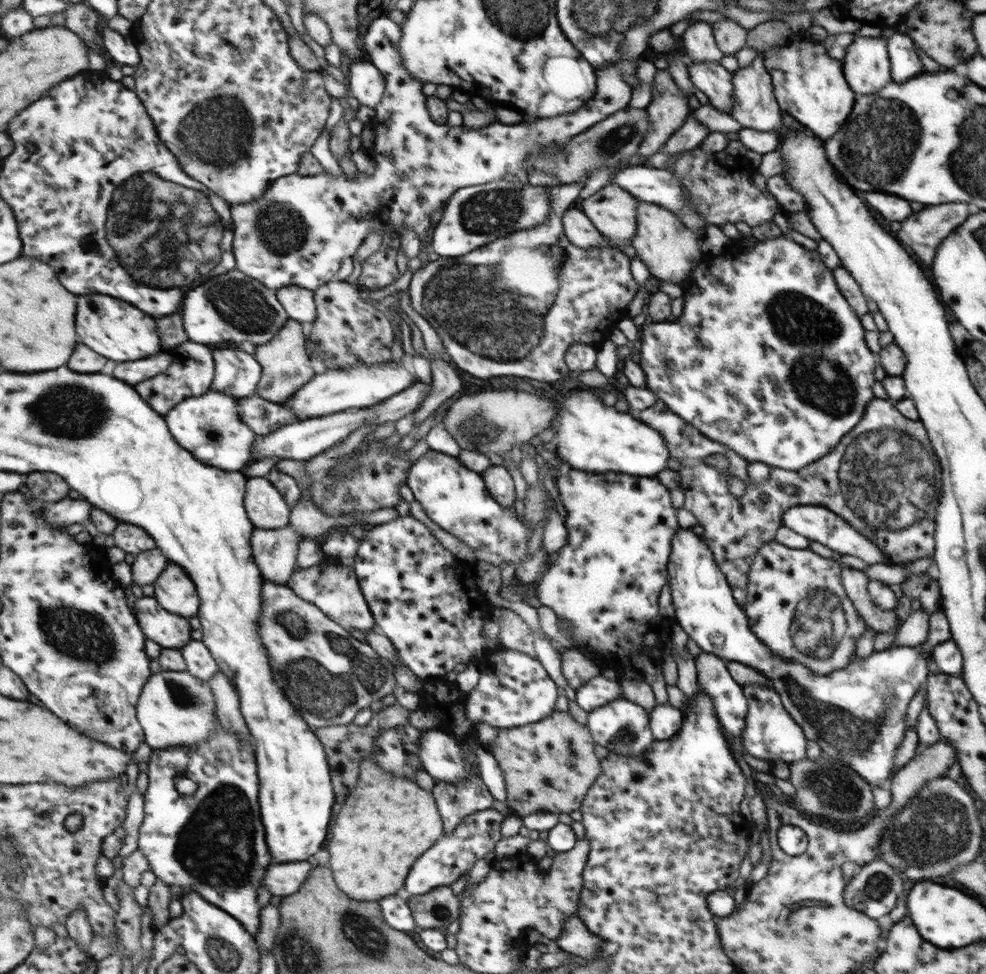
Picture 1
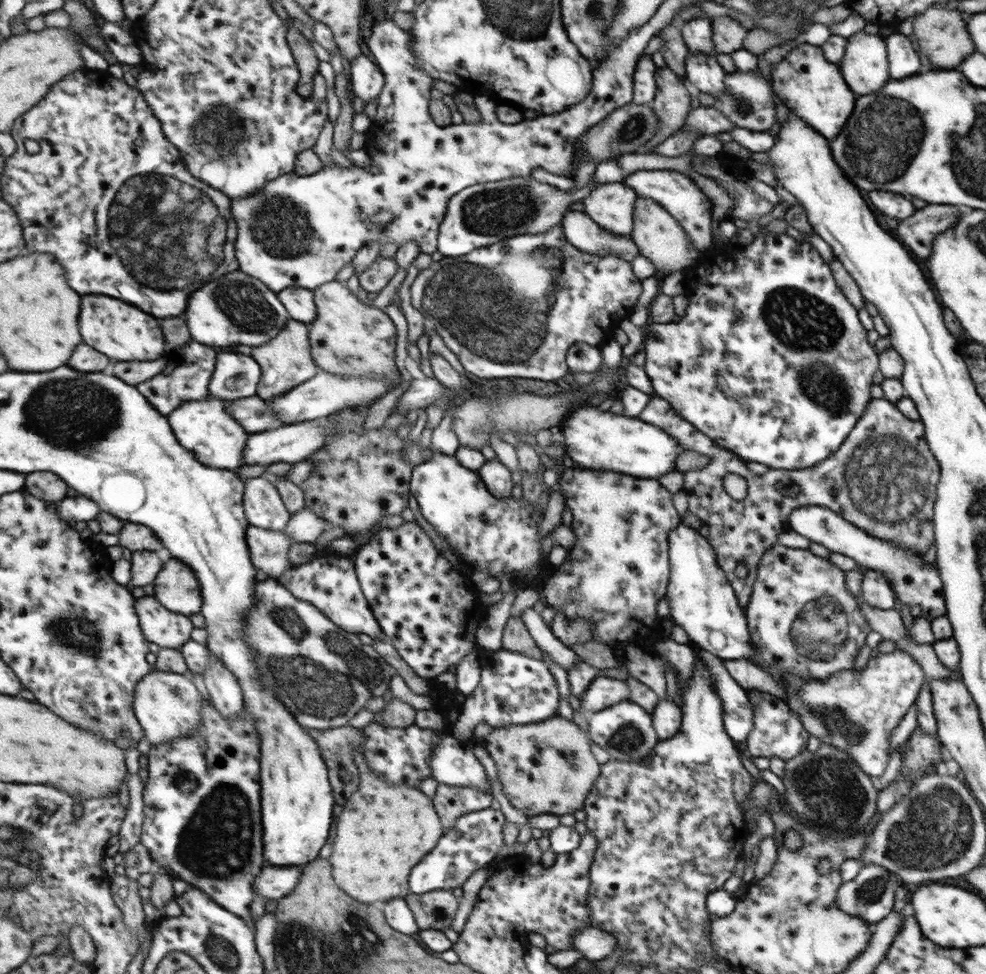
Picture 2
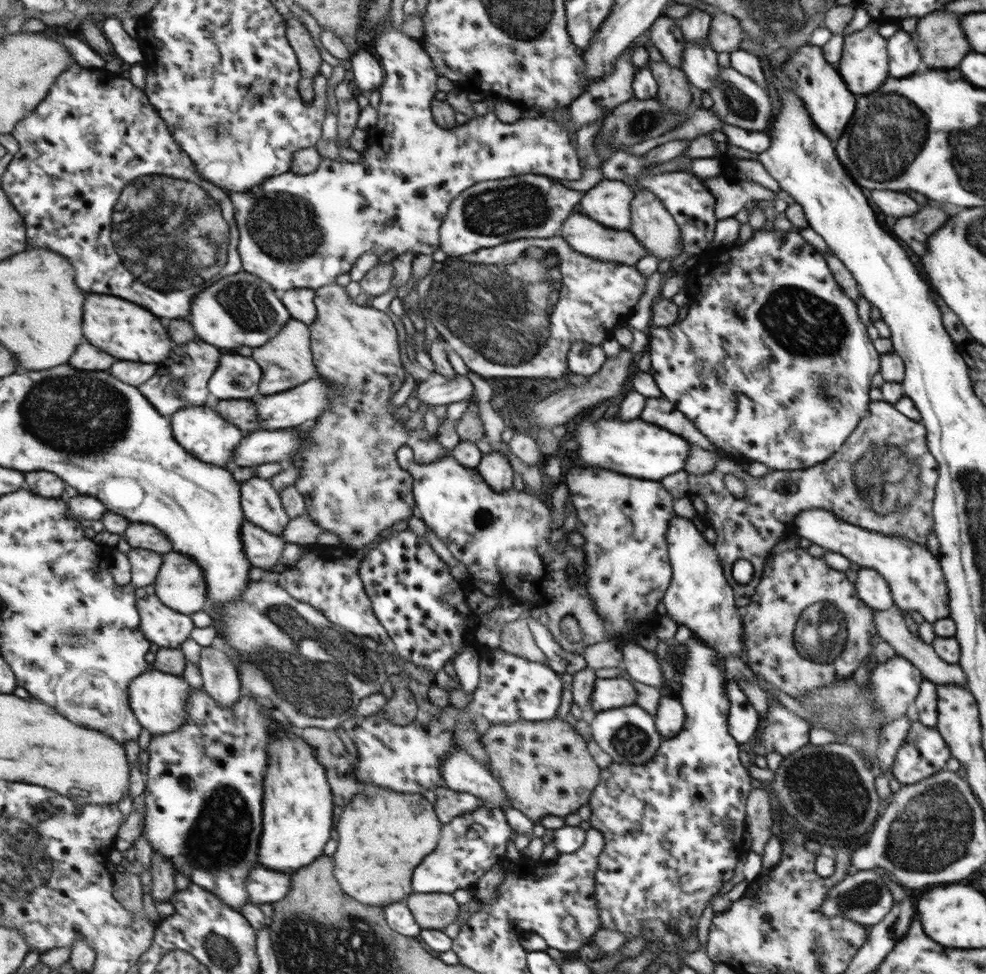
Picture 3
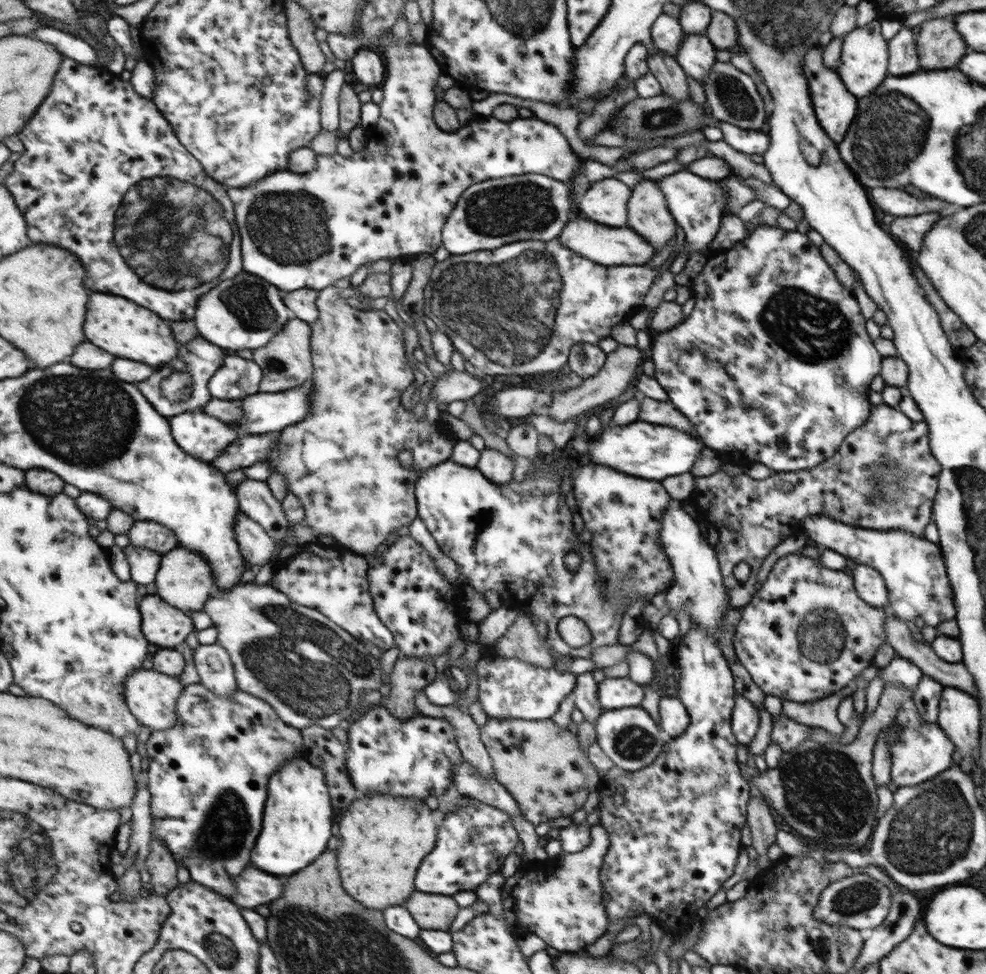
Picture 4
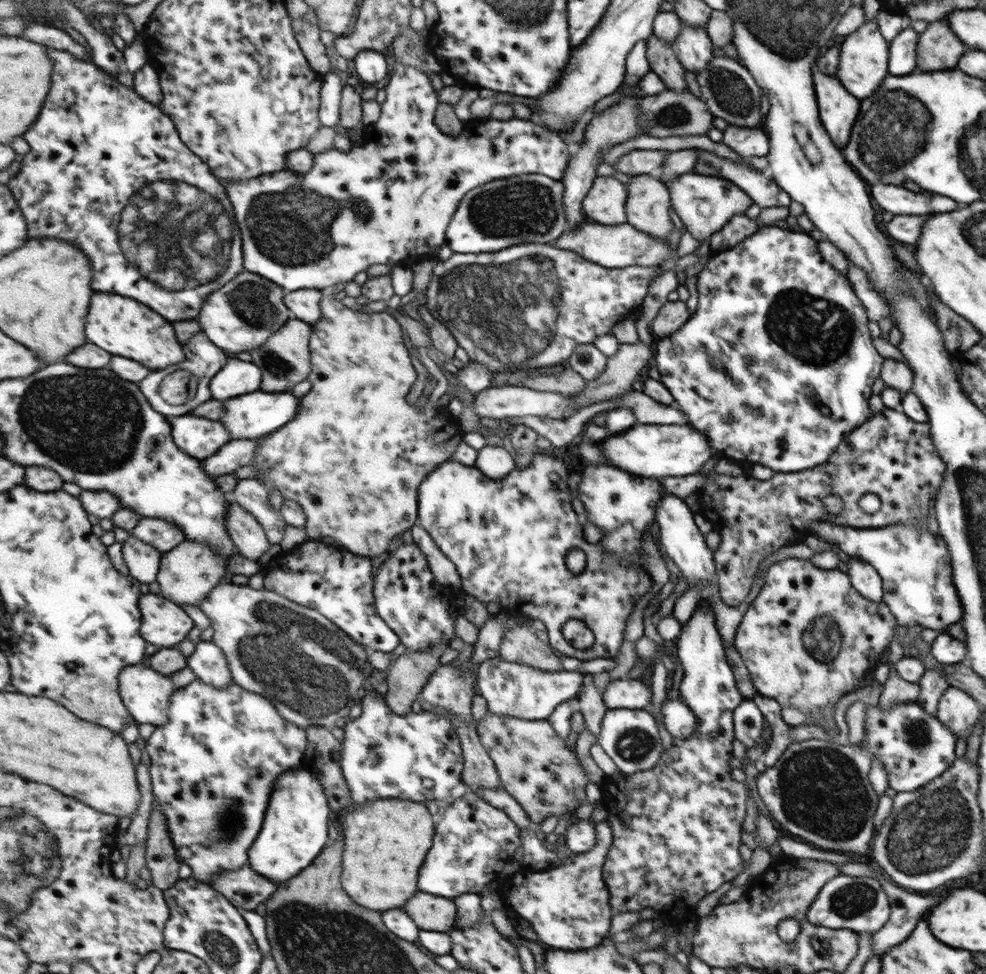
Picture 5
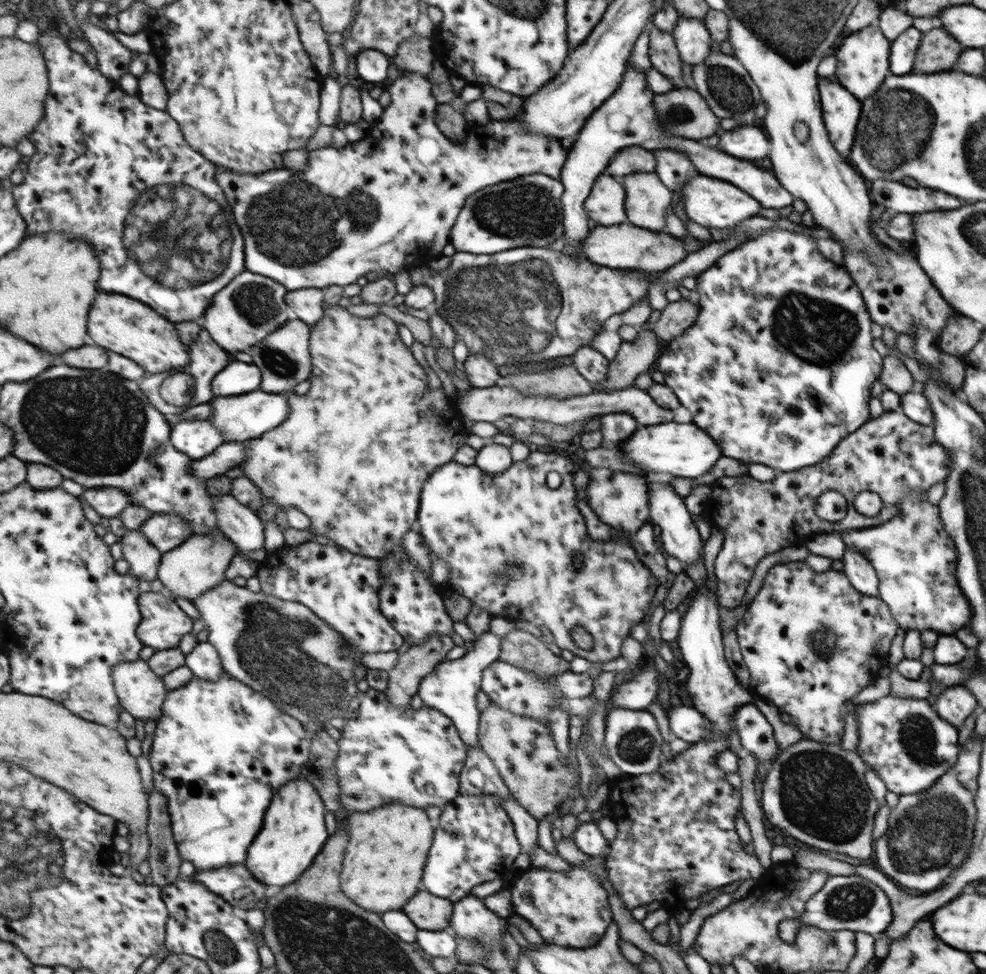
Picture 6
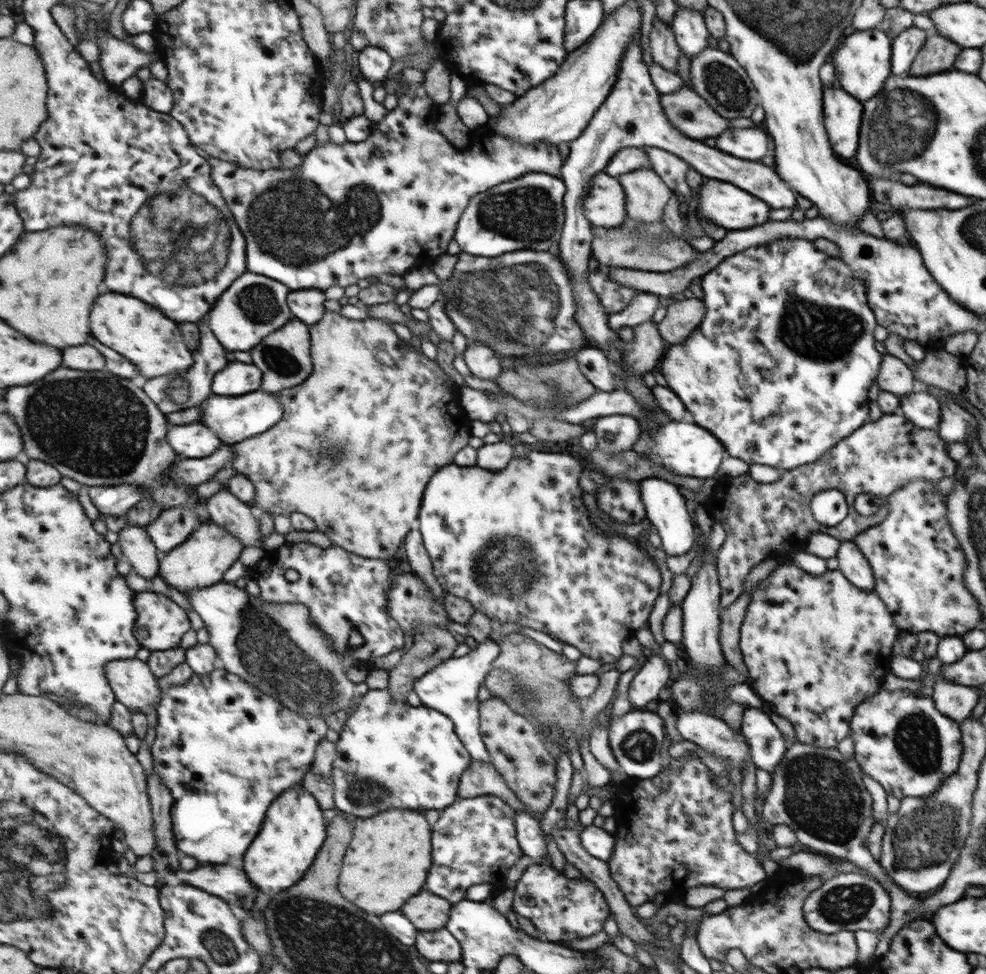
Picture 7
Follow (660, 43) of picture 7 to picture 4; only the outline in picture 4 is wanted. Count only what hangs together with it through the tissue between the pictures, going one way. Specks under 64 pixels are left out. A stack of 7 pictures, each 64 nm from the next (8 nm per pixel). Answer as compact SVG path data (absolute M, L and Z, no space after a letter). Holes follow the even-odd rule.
M657 49L656 54L648 54L646 65L648 72L653 74L659 82L662 94L675 98L675 102L689 98L687 83L685 82L687 80L686 74L673 57L666 56Z

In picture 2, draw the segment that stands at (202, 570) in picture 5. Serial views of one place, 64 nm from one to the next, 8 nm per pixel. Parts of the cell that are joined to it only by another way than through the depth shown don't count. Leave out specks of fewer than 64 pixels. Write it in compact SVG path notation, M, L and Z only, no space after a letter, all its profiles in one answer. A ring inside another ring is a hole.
M166 555L163 570L154 582L154 595L163 606L191 616L202 612L202 584L191 566Z

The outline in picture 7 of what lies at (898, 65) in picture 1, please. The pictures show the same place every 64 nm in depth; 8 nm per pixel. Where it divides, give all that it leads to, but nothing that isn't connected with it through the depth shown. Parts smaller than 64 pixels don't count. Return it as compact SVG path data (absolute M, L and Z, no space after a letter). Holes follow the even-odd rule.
M914 26L894 36L891 67L895 75L903 74L910 69L919 54L923 40L925 32Z

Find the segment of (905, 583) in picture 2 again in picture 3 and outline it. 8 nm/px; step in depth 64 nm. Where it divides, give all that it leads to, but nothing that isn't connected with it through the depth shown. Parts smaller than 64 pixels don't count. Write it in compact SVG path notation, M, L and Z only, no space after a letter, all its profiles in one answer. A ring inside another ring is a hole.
M823 509L801 510L793 522L792 533L821 546L826 551L843 555L859 567L877 571L885 579L887 586L890 586L893 604L901 615L916 610L925 622L931 624L949 616L950 594L945 576L942 574L937 556L933 556L927 546L921 546L902 537L891 537L864 530L852 523L843 522L843 519L832 515L831 511Z

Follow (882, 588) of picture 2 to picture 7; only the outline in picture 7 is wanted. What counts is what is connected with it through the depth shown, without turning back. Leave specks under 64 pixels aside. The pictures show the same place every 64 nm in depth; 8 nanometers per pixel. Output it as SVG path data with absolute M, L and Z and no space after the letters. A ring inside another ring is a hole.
M841 541L839 549L834 556L837 560L837 570L859 590L873 591L873 573L867 559L851 541Z

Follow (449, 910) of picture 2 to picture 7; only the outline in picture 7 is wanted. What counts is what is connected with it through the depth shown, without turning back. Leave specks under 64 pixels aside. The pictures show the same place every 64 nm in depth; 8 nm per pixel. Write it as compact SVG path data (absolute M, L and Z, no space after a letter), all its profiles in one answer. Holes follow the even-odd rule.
M383 810L369 818L355 818L355 842L351 842L351 850L347 850L343 874L341 874L341 890L345 898L351 898L355 906L369 914L385 914L399 910L401 904L415 896L425 880L429 868L429 824L423 814L413 810ZM423 892L411 898L411 902L407 902L401 912L418 931L431 931L445 926L449 908L453 906L447 900Z

